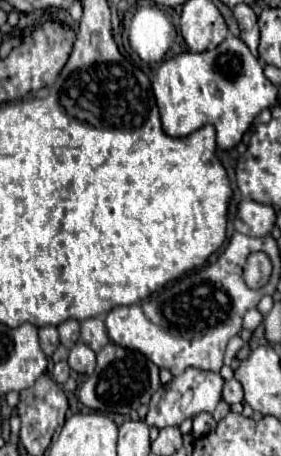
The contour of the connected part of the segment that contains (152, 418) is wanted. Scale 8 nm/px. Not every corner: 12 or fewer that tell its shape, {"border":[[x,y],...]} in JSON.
{"border":[[188,369],[148,403],[146,425],[178,427],[220,401],[222,377]]}

